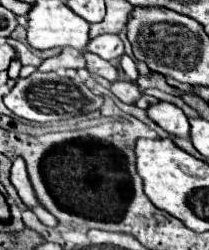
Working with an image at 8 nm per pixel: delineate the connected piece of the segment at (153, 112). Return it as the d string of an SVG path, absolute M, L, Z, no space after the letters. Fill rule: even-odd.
M160 101L158 105L148 107L148 117L152 121L156 121L172 137L190 139L190 123L188 123L188 119L180 107L166 103L166 101Z

